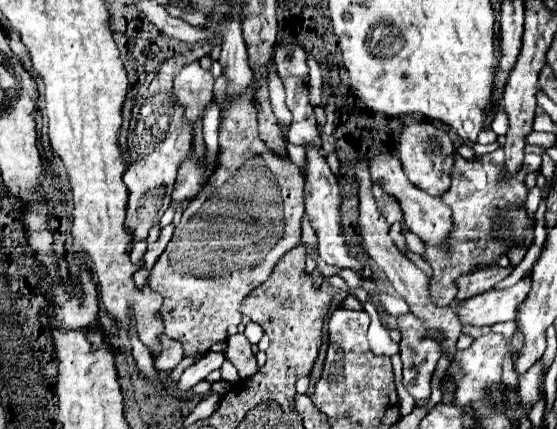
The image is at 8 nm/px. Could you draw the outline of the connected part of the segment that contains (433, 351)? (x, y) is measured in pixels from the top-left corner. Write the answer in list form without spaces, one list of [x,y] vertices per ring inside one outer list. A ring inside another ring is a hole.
[[[410,314],[400,316],[400,330],[400,356],[404,364],[402,384],[416,400],[424,400],[430,396],[430,380],[440,358],[440,348],[436,342],[430,342],[420,322]]]

